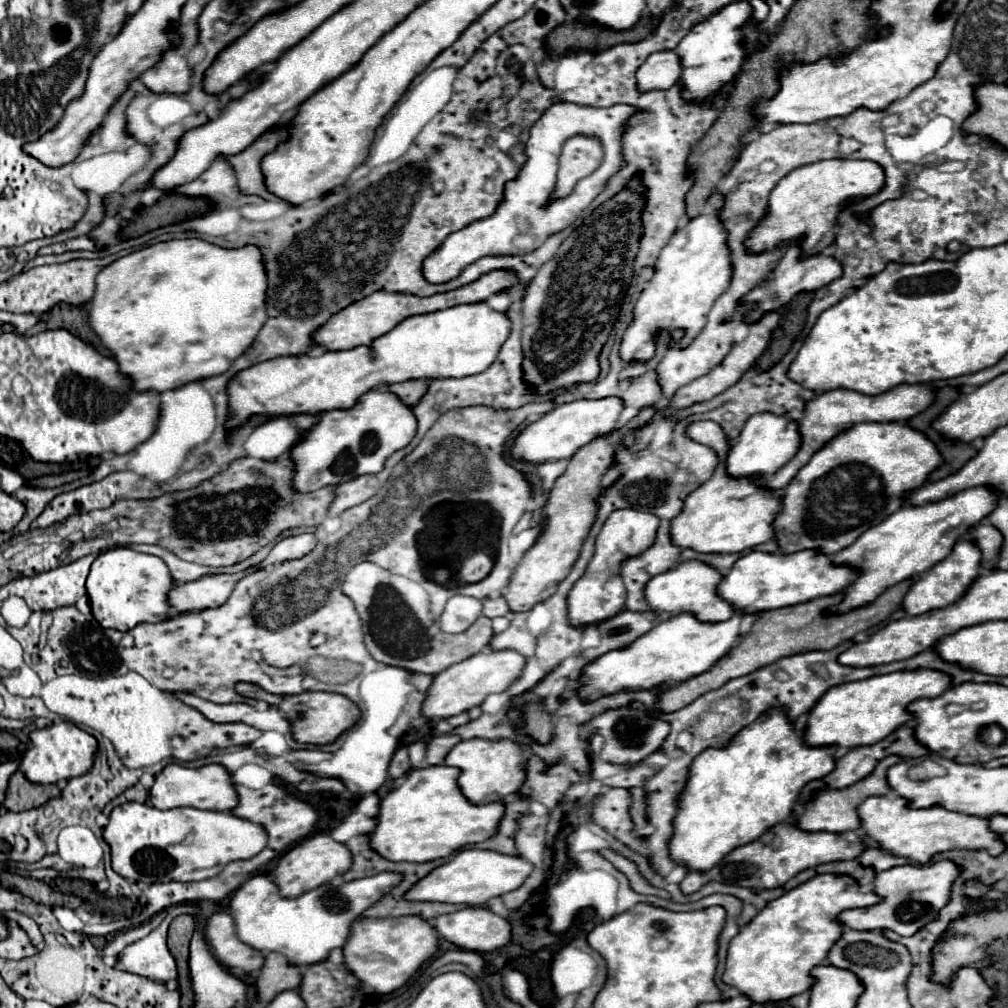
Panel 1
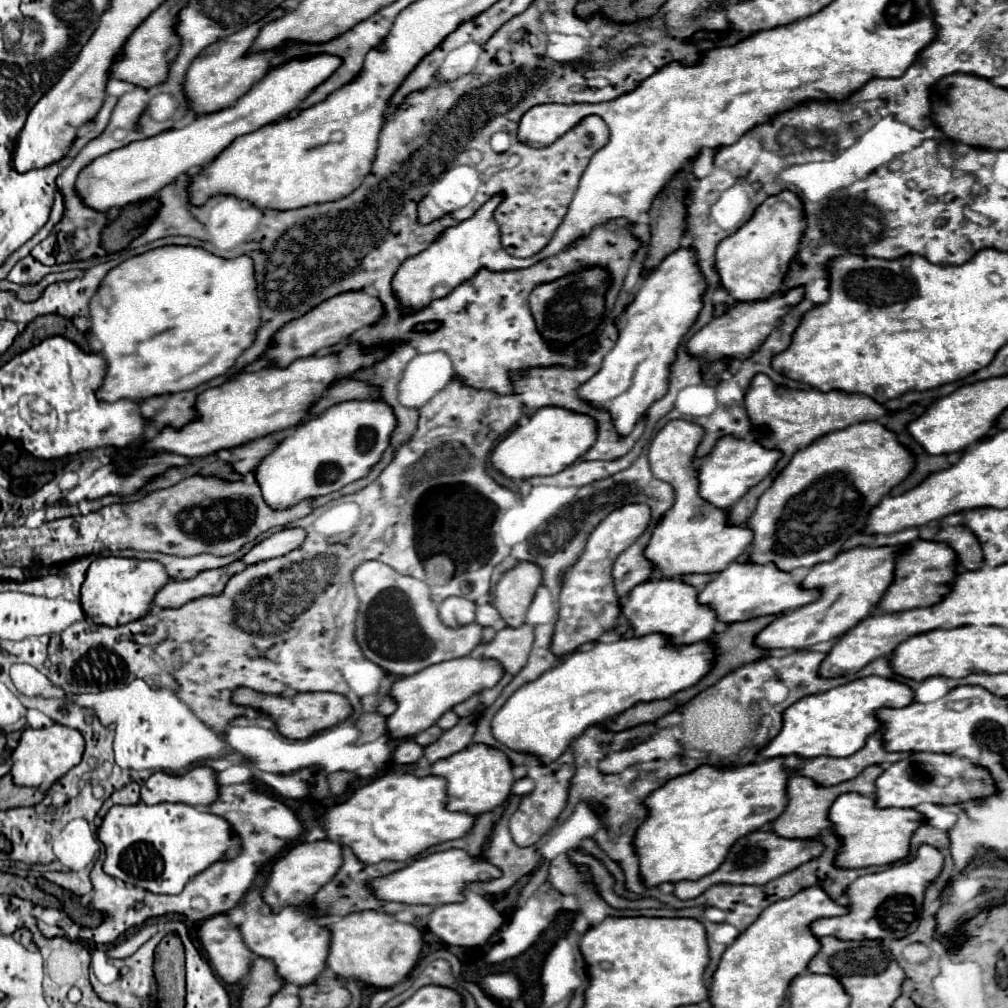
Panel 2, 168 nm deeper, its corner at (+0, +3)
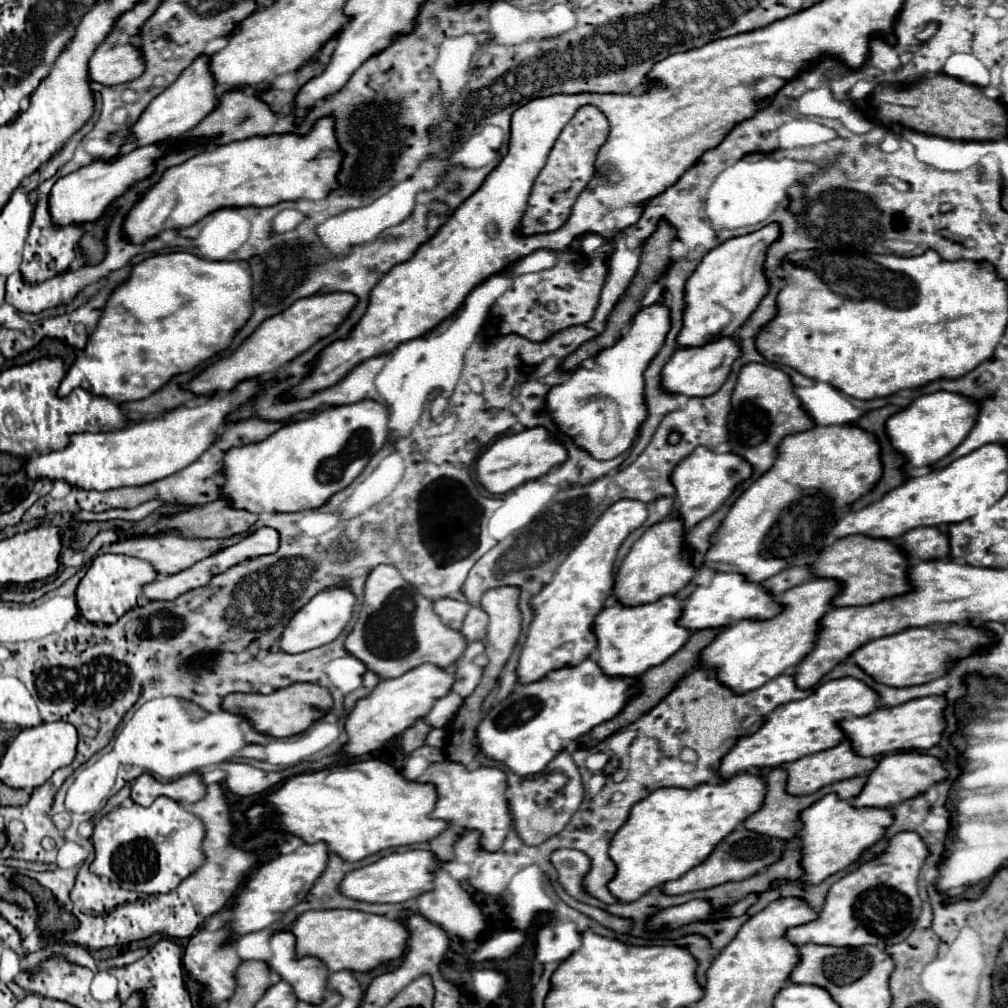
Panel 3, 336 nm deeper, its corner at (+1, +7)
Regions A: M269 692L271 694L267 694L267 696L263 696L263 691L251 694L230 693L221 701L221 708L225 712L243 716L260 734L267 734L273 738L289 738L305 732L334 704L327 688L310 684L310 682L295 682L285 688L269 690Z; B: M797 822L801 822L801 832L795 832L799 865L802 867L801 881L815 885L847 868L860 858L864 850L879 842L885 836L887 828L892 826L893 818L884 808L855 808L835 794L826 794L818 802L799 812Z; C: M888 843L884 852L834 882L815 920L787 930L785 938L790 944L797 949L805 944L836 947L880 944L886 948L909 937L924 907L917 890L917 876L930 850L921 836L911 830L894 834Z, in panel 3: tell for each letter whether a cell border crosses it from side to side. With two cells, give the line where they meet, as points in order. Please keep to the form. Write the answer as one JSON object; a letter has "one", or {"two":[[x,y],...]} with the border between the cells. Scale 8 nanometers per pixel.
{"A":"one","B":"one","C":"one"}

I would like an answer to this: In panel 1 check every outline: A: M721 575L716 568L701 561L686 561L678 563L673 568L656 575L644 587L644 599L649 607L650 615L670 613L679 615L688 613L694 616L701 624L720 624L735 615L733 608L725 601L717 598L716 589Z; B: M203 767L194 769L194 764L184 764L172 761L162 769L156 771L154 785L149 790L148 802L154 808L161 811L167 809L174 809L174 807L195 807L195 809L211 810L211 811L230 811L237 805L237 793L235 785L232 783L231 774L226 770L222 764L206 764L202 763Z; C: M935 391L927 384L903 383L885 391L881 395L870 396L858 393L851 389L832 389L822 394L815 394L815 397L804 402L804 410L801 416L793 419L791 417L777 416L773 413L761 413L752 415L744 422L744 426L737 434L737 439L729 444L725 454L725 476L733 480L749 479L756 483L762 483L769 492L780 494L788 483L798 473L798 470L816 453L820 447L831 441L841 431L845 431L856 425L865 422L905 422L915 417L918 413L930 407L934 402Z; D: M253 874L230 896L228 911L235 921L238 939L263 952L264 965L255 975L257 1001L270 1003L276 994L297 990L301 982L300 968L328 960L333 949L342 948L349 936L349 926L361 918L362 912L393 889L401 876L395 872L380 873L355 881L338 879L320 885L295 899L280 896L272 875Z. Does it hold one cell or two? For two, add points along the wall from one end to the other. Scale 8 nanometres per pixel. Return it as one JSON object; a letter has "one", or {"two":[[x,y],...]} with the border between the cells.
{"A":"one","B":"one","C":{"two":[[796,419],[799,447],[785,464],[762,483]]},"D":{"two":[[264,953],[266,951],[280,952],[289,964],[299,968]]}}

